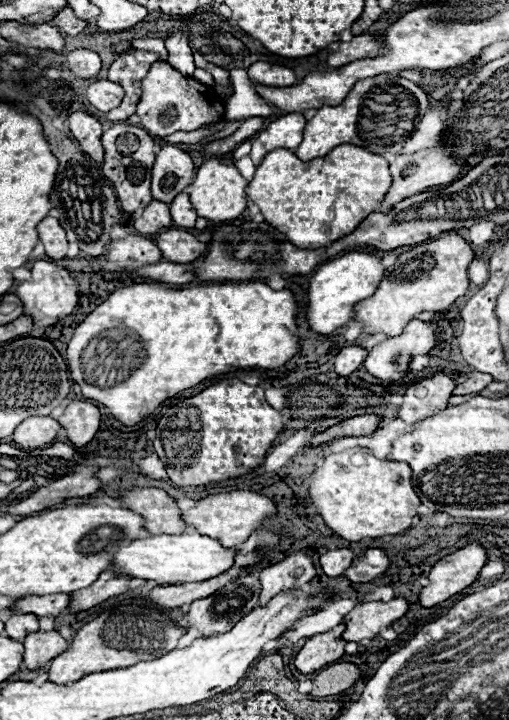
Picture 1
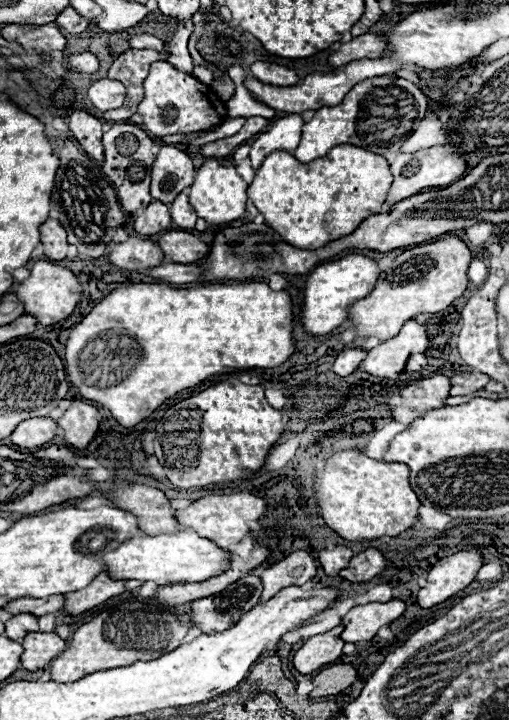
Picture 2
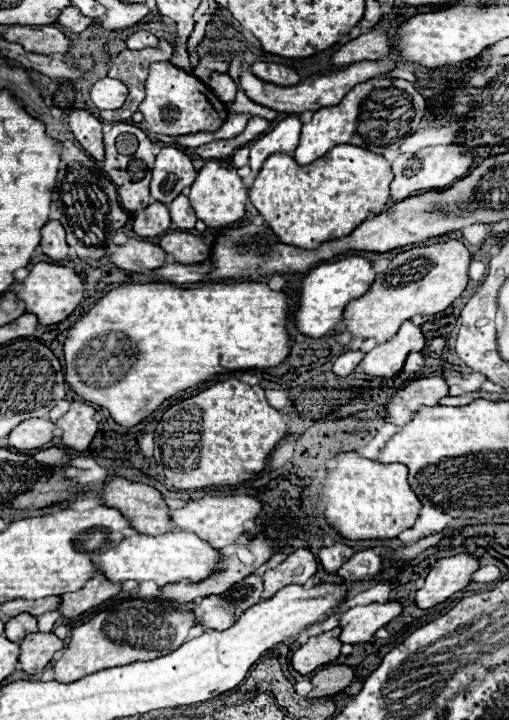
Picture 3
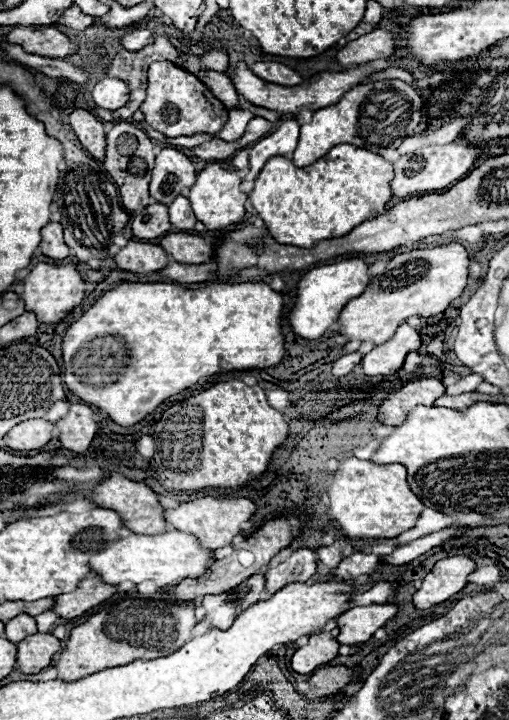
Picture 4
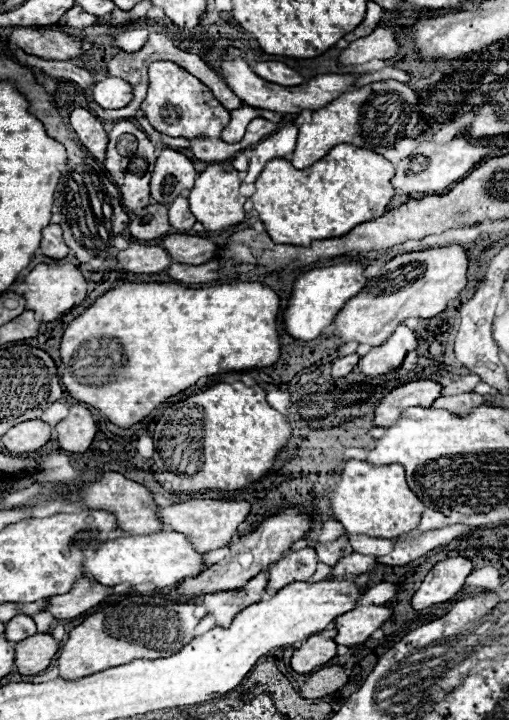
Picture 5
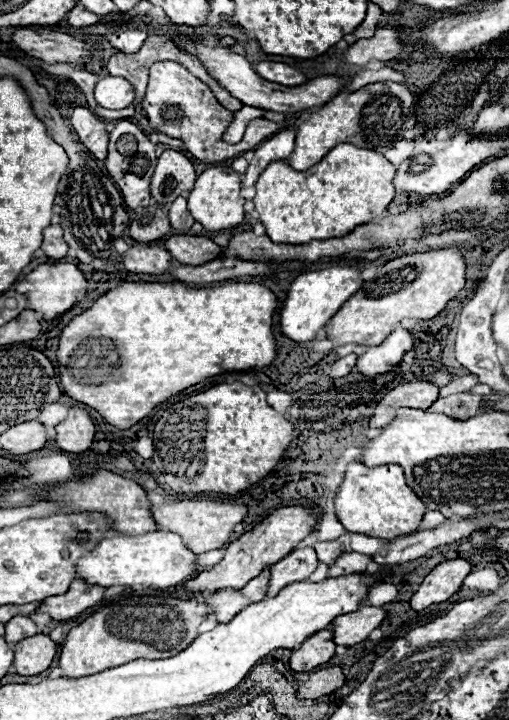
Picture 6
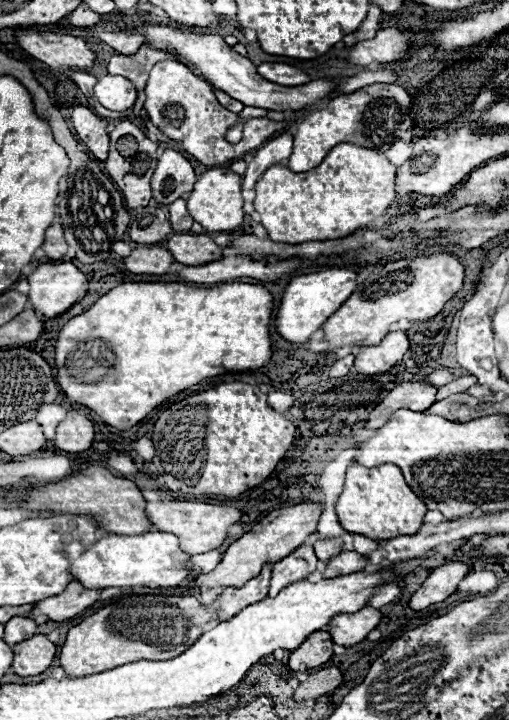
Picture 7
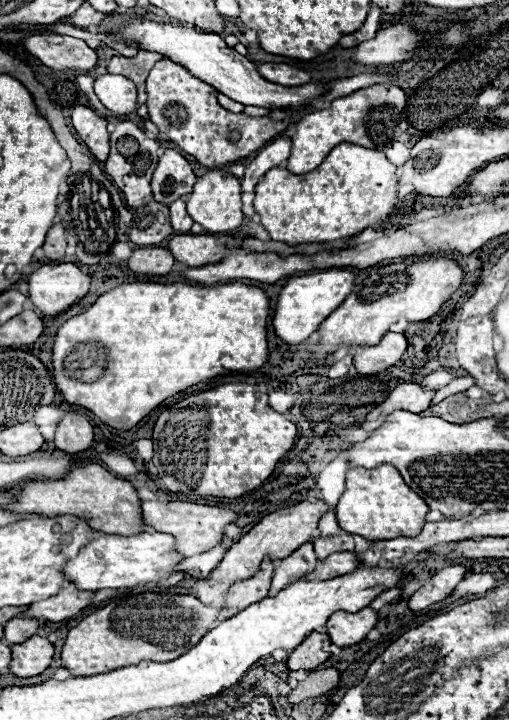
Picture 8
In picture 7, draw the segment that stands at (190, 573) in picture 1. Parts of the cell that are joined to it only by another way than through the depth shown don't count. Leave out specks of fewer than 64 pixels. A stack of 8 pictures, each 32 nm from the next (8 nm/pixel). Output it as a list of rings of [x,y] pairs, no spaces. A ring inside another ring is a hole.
[[[146,532],[138,536],[106,536],[94,542],[80,558],[72,562],[72,576],[86,588],[112,588],[112,586],[150,586],[170,588],[178,586],[190,568],[186,566],[192,556],[180,548],[178,536],[170,532]]]

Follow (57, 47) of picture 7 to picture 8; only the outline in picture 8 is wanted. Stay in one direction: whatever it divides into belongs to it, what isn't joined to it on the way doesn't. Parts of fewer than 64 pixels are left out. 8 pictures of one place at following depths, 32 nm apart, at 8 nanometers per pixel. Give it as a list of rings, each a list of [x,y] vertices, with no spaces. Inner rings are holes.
[[[26,32],[22,38],[22,46],[52,70],[92,70],[98,60],[96,52],[88,48],[84,40],[62,34]]]

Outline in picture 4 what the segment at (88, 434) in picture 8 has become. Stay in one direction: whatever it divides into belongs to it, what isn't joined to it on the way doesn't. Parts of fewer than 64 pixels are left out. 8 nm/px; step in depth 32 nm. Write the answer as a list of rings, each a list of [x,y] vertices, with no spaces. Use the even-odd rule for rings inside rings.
[[[72,404],[70,412],[60,418],[56,426],[60,430],[62,446],[74,452],[84,452],[98,430],[98,424],[94,422],[94,412],[86,404]]]

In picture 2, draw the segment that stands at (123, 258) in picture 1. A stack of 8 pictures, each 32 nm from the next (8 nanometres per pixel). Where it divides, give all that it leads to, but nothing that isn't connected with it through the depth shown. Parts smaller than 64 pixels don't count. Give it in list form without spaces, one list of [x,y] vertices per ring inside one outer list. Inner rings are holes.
[[[128,236],[126,242],[112,244],[108,260],[118,268],[140,272],[144,268],[162,264],[164,254],[158,248],[158,244],[152,240],[146,240],[140,236]]]

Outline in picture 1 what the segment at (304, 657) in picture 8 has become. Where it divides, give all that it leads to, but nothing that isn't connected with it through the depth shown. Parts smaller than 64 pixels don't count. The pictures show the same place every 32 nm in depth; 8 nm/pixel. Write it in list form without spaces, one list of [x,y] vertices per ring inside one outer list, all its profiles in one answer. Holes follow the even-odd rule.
[[[344,624],[324,634],[316,634],[308,638],[296,656],[296,668],[302,674],[312,674],[340,660],[344,656],[344,646],[346,646],[346,640],[342,640],[342,632],[344,632]]]

